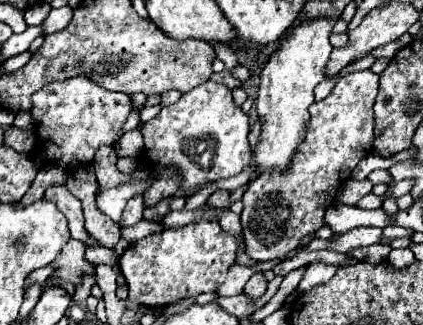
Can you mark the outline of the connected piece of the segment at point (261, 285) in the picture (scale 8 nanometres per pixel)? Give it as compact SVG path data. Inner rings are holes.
M258 271L258 273L254 273L254 275L250 277L250 281L246 283L244 293L246 293L248 297L262 297L262 295L266 293L266 285L268 285L268 281L264 279L264 273Z

